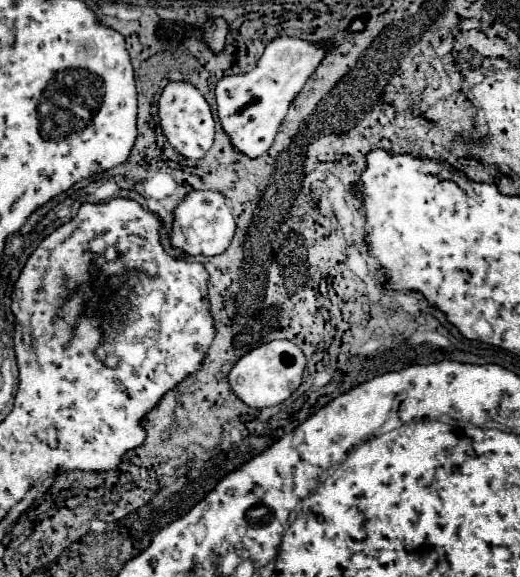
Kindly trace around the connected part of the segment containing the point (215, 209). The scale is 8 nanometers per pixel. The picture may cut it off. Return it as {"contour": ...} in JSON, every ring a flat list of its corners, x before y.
{"contour":[[191,191,185,201,175,209,175,225,171,233,171,245,189,255,217,255,223,253,235,233,235,221,229,205,221,193]]}

